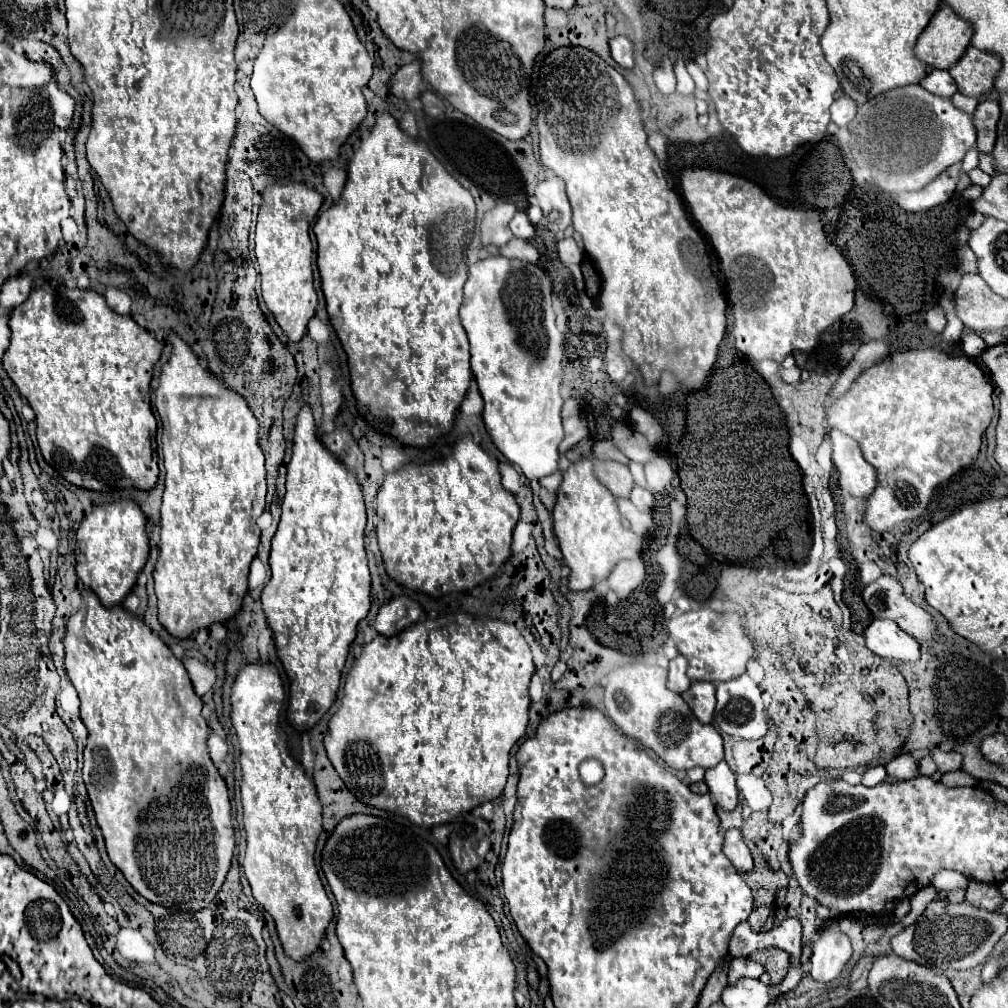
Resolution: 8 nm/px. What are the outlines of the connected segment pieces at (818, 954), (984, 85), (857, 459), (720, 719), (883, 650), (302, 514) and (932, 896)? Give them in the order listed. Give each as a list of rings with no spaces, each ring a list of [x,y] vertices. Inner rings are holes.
[[[837,924],[829,926],[825,932],[819,934],[819,938],[813,942],[813,954],[811,954],[811,976],[819,982],[831,982],[835,980],[847,960],[851,958],[851,942],[849,938],[839,930]]]
[[[969,46],[965,56],[949,68],[949,74],[959,86],[959,92],[965,96],[981,98],[989,94],[999,72],[999,58],[989,52],[981,52],[975,46]]]
[[[827,428],[827,436],[833,448],[833,462],[839,470],[839,484],[855,498],[869,494],[869,462],[863,458],[859,444],[837,428]]]
[[[739,676],[729,682],[719,682],[717,684],[717,708],[715,708],[715,726],[721,732],[727,732],[731,736],[747,738],[747,740],[757,740],[765,736],[767,732],[767,720],[763,716],[763,700],[761,700],[761,690],[759,686],[747,676]]]
[[[873,620],[865,630],[865,644],[879,658],[913,664],[921,658],[919,642],[909,638],[895,622]]]
[[[305,404],[295,422],[293,456],[287,464],[283,514],[271,540],[269,566],[273,574],[261,596],[267,624],[275,634],[277,652],[291,682],[287,718],[295,728],[313,726],[335,702],[349,644],[355,640],[359,620],[363,620],[371,608],[371,574],[365,552],[365,524],[365,500],[357,474],[337,460],[337,456],[331,454],[331,450],[327,450],[317,438],[311,408]]]
[[[927,886],[915,892],[915,894],[911,896],[911,912],[909,912],[909,914],[907,914],[899,924],[901,924],[903,928],[911,926],[911,924],[915,922],[915,918],[925,910],[925,906],[933,900],[937,900],[937,898],[939,897],[937,896],[937,891],[933,886]]]

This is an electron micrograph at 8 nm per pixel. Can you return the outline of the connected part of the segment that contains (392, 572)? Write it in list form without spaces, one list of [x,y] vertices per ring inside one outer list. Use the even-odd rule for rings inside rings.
[[[467,434],[463,436],[461,440],[455,443],[453,450],[451,450],[451,458],[441,458],[433,464],[405,464],[403,468],[399,468],[397,472],[389,472],[385,474],[385,480],[381,484],[381,490],[377,494],[377,516],[381,518],[375,532],[377,532],[377,538],[379,538],[379,548],[381,548],[381,554],[383,554],[383,562],[385,562],[385,568],[387,568],[387,574],[397,580],[399,584],[411,588],[411,590],[421,590],[429,596],[441,596],[441,594],[447,594],[447,592],[463,592],[463,590],[471,590],[473,586],[489,580],[497,570],[499,566],[509,558],[511,554],[511,534],[513,534],[513,528],[519,520],[519,506],[515,502],[515,496],[511,492],[507,492],[503,486],[501,486],[501,476],[499,476],[499,468],[497,468],[497,460],[491,458],[479,444],[473,442],[473,438]]]

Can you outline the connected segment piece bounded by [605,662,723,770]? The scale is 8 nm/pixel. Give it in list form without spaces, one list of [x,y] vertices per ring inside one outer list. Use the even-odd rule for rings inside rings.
[[[631,662],[615,668],[605,686],[605,708],[615,726],[629,738],[639,740],[675,770],[693,766],[713,768],[723,760],[721,734],[711,724],[697,722],[687,702],[677,692],[667,690],[667,668]]]

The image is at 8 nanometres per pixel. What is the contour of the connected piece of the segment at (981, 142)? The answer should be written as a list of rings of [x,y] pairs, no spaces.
[[[983,100],[979,102],[973,120],[977,128],[977,148],[979,152],[991,154],[995,140],[997,140],[997,122],[1001,118],[1001,108],[997,100]]]

